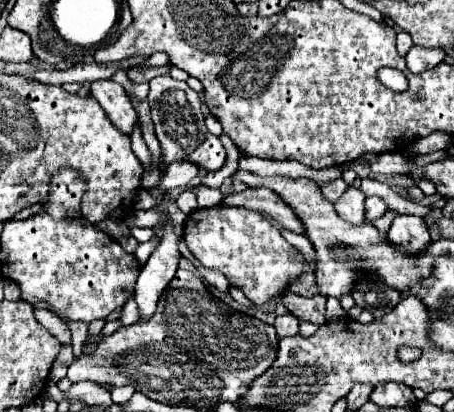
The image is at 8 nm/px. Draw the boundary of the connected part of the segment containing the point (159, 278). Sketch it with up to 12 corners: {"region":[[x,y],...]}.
{"region":[[171,225],[139,273],[139,321],[153,317],[177,273],[179,239]]}

